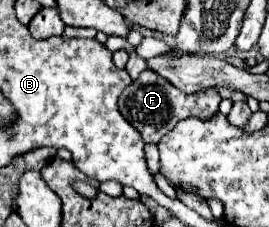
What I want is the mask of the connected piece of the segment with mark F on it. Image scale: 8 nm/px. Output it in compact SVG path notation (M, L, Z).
M144 70L120 96L118 106L122 116L134 126L138 128L138 132L142 134L142 138L148 144L158 144L160 138L170 132L180 120L196 116L196 118L212 118L218 112L220 106L220 94L216 88L206 88L204 92L194 92L194 94L186 94L180 92L176 86L172 86L168 80L164 80L160 74L152 72L152 70Z

